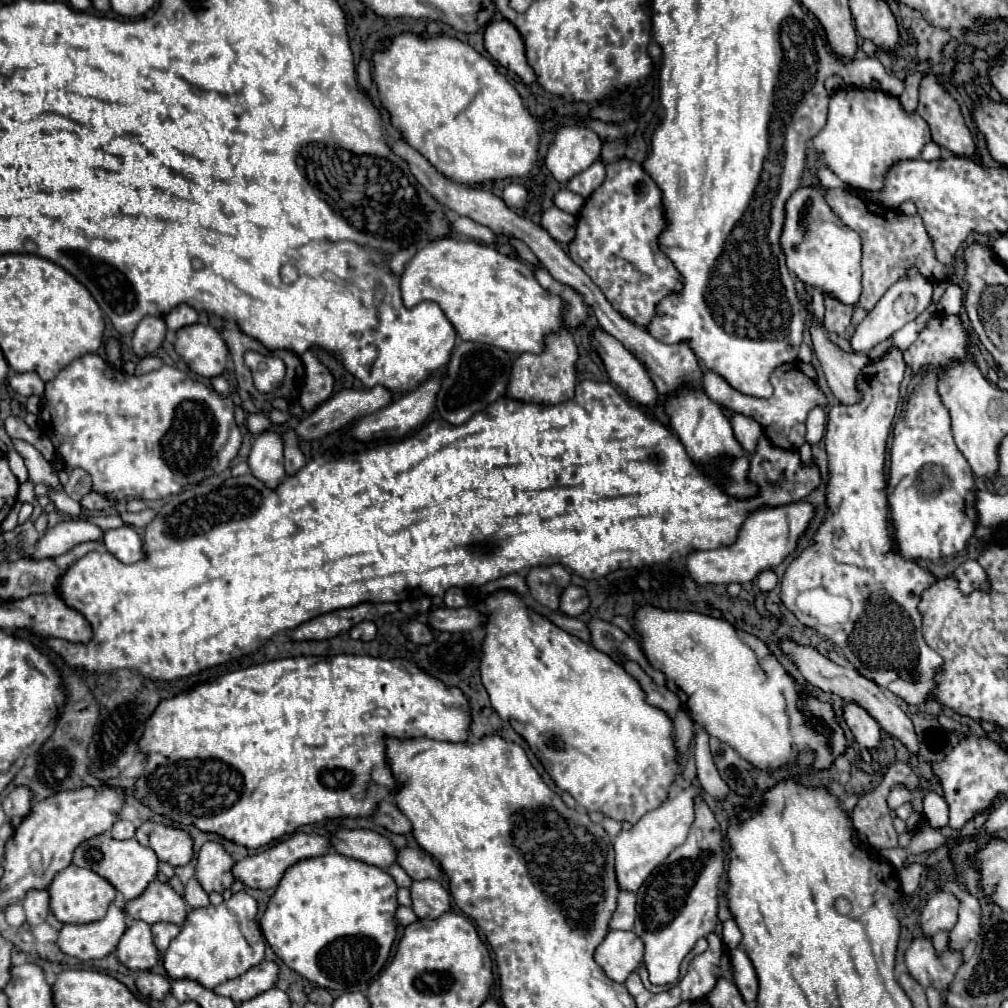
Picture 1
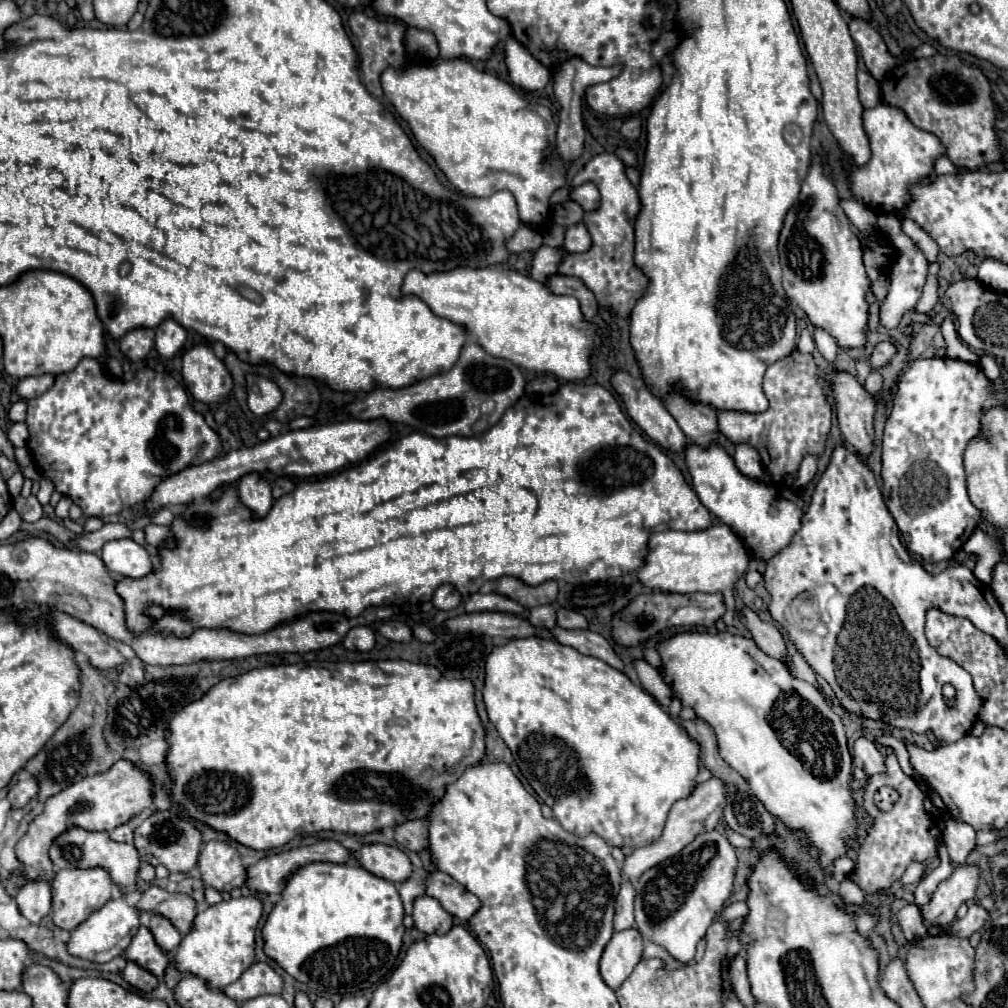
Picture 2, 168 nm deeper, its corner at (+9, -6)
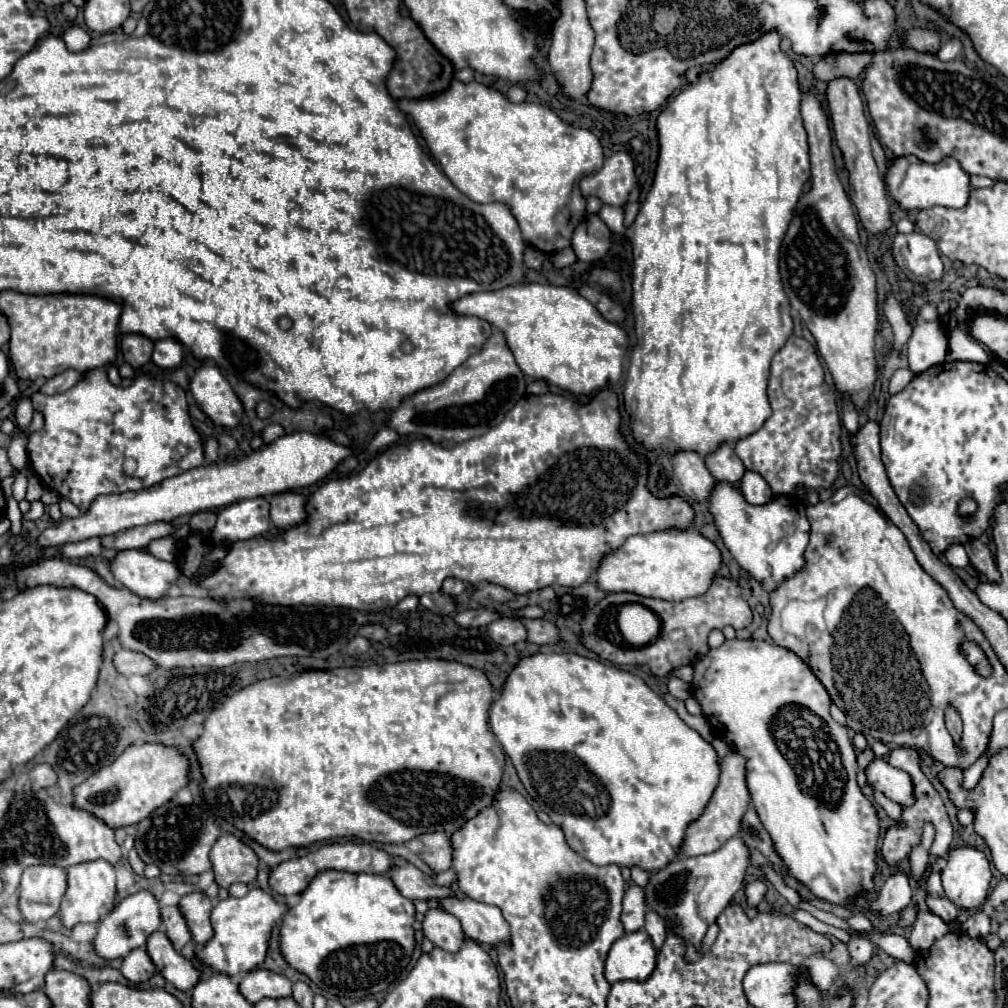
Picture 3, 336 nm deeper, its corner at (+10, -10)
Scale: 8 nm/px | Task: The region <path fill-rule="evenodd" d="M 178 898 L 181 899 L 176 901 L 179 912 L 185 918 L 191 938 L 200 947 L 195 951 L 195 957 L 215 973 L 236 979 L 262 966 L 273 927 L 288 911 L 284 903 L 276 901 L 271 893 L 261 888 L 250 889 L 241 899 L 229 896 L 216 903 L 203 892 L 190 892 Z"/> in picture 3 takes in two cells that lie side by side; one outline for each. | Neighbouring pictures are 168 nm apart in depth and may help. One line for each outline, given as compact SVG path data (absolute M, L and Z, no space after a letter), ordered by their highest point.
M261 888L250 889L241 899L229 896L223 901L218 900L210 914L213 938L195 951L195 957L215 973L239 979L240 975L262 966L273 927L287 911L284 903L276 901L271 893Z
M190 892L178 898L181 899L176 901L178 909L185 918L191 938L199 947L205 945L214 935L210 914L215 903L203 892Z

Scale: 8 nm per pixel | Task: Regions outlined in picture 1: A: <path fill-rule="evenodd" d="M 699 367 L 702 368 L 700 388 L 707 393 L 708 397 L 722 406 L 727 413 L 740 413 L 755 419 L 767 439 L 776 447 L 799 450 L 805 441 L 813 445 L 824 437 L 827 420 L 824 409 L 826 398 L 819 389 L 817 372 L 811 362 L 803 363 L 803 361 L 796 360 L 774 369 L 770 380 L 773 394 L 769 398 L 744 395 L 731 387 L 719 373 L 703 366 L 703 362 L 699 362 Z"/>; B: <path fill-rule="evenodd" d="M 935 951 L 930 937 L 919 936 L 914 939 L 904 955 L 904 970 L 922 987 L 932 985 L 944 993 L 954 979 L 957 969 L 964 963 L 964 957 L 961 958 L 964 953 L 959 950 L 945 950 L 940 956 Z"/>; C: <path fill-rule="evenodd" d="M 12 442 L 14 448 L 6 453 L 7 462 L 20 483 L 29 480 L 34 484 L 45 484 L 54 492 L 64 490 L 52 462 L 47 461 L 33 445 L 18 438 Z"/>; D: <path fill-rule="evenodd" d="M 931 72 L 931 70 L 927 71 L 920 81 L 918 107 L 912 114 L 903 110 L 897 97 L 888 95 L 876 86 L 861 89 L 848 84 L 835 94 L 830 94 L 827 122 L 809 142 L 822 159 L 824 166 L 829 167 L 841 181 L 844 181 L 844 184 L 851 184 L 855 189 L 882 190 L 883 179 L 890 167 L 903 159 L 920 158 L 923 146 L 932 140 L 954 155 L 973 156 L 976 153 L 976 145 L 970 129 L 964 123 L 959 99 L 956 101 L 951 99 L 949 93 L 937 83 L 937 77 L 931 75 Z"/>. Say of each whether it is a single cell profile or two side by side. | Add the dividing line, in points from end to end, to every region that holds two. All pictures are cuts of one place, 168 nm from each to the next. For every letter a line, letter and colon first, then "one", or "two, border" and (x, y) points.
A: two, border (823, 406), (821, 404), (815, 405), (807, 413), (805, 422), (806, 440)
B: one
C: two, border (13, 448), (24, 462), (28, 479)
D: two, border (915, 112), (929, 127), (928, 135), (932, 139)

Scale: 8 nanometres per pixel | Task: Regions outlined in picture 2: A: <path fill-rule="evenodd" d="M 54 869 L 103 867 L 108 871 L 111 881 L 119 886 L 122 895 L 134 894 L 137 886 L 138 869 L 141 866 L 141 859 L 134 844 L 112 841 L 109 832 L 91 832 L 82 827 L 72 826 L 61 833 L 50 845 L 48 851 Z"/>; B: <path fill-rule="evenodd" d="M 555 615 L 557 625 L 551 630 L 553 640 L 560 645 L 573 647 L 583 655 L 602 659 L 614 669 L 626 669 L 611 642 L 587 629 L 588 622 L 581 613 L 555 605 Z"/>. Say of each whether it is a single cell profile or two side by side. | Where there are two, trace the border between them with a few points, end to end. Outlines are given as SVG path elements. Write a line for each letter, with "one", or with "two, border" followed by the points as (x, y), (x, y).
A: one
B: two, border (557, 624), (564, 628), (586, 628)

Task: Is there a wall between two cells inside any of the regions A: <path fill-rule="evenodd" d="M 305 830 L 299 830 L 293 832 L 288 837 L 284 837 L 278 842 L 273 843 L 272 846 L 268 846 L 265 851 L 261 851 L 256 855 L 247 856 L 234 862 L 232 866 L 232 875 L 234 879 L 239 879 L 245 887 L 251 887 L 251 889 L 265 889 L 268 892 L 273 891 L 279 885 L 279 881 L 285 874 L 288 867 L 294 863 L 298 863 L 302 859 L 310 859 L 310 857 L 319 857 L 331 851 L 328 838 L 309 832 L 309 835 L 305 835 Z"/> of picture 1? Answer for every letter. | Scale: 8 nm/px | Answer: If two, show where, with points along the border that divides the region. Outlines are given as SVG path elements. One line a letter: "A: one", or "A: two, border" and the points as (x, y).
A: one

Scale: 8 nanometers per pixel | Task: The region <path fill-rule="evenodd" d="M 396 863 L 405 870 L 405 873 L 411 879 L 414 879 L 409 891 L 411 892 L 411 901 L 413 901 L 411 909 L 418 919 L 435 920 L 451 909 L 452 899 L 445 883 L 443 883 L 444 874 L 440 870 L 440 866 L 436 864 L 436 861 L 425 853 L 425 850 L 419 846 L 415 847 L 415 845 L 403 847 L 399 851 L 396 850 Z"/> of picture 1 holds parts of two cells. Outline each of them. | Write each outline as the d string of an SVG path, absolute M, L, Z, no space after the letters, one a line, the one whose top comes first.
M409 845L396 850L396 863L414 880L435 879L443 881L444 874L440 866L419 846Z
M414 880L410 885L411 909L418 919L435 920L451 908L450 892L443 881Z

